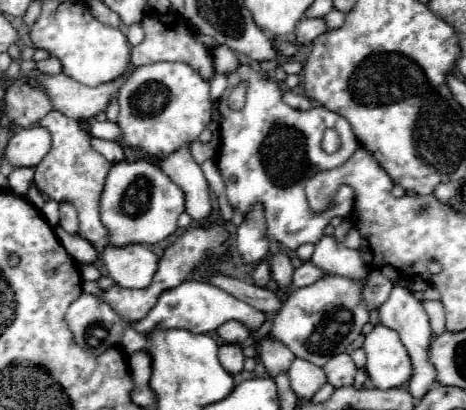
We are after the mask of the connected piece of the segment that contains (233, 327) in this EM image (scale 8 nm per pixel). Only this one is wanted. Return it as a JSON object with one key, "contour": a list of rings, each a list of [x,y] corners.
{"contour":[[[227,321],[217,329],[217,335],[225,341],[225,343],[243,343],[249,339],[251,331],[239,323],[239,321]]]}

